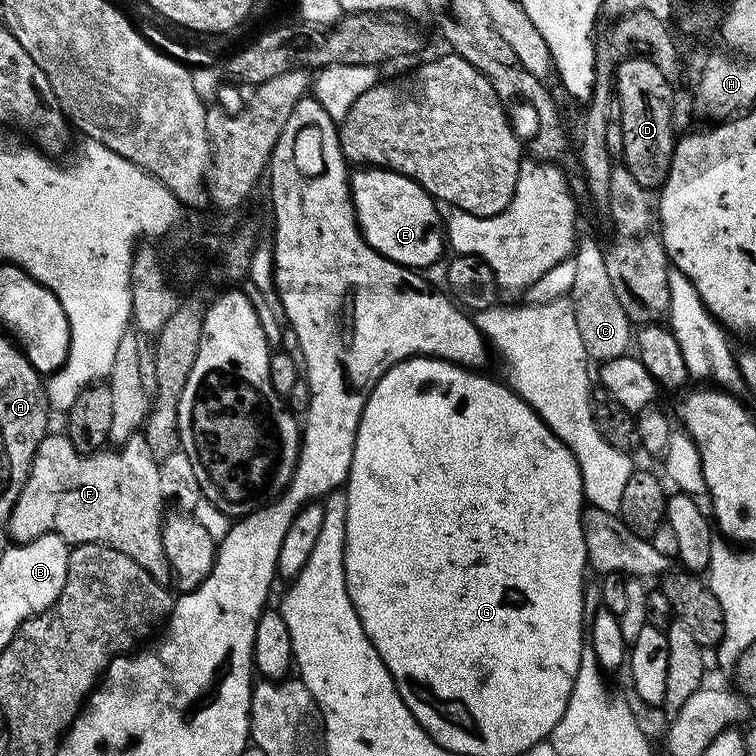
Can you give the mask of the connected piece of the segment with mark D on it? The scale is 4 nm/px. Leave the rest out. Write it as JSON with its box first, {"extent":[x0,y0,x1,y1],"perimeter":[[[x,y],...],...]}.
{"extent":[614,55,674,190],"perimeter":[[[629,55],[614,68],[614,100],[618,105],[618,119],[622,126],[622,164],[634,174],[634,182],[649,190],[663,185],[672,165],[674,135],[672,136],[673,85],[643,56]]]}

